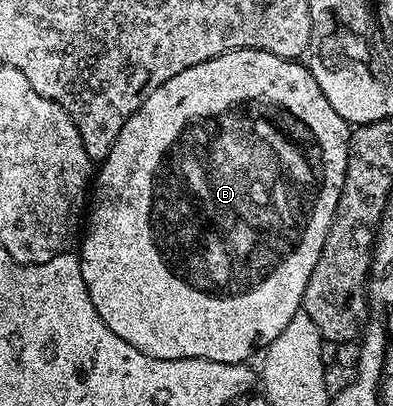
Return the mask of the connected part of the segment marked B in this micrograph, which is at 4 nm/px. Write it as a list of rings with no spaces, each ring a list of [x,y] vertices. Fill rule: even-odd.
[[[230,50],[204,64],[184,68],[184,72],[160,84],[160,88],[156,88],[156,92],[152,92],[126,121],[124,128],[120,128],[120,136],[116,136],[112,148],[101,159],[102,171],[96,174],[98,203],[89,207],[88,221],[81,235],[80,257],[88,296],[100,320],[104,320],[120,340],[128,340],[132,348],[156,360],[207,358],[217,362],[249,363],[254,350],[265,351],[272,340],[288,328],[288,320],[302,310],[308,276],[312,276],[312,268],[316,268],[316,260],[320,260],[324,236],[328,236],[344,188],[351,129],[351,123],[346,122],[344,116],[328,104],[328,96],[320,92],[320,84],[316,84],[309,65],[293,58],[272,56],[272,52]]]

